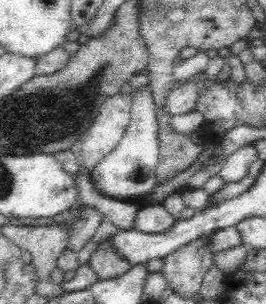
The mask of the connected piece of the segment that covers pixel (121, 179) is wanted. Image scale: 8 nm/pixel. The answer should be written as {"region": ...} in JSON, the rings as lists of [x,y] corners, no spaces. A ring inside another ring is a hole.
{"region":[[[146,85],[131,91],[133,94],[133,109],[131,109],[131,124],[126,135],[103,157],[90,171],[90,182],[93,189],[99,194],[119,201],[131,201],[139,198],[143,193],[151,191],[151,187],[158,185],[157,168],[159,163],[159,150],[157,133],[157,118],[155,106]]]}

